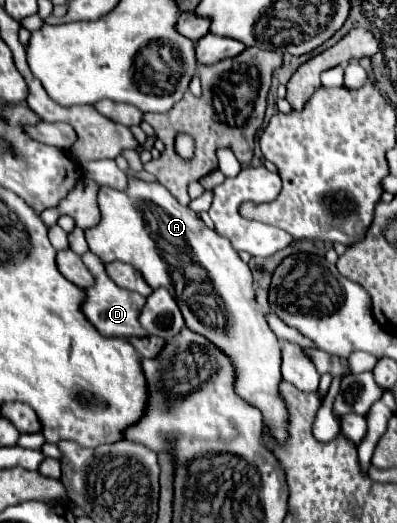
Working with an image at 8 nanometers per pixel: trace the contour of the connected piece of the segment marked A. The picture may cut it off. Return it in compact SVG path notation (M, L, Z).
M129 179L127 189L117 191L113 187L99 189L99 211L101 221L95 227L85 229L85 239L89 251L95 253L103 263L123 261L133 265L143 279L153 287L165 287L177 301L185 325L211 341L221 349L231 365L235 365L235 393L257 407L263 413L263 427L271 433L277 445L285 445L289 437L289 411L285 399L279 393L281 383L281 347L275 333L269 329L263 311L255 301L255 287L247 263L243 263L231 243L217 235L213 229L205 227L201 217L175 201L175 197L161 183L147 183L139 179Z

